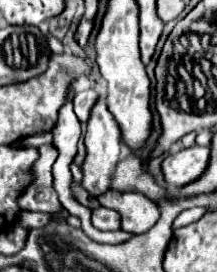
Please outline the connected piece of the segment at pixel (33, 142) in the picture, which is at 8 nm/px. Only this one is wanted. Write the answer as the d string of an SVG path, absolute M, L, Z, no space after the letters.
M35 133L35 135L29 135L29 137L21 139L19 143L23 143L23 147L41 147L41 145L51 145L51 143L53 143L53 135L51 135L51 133Z

